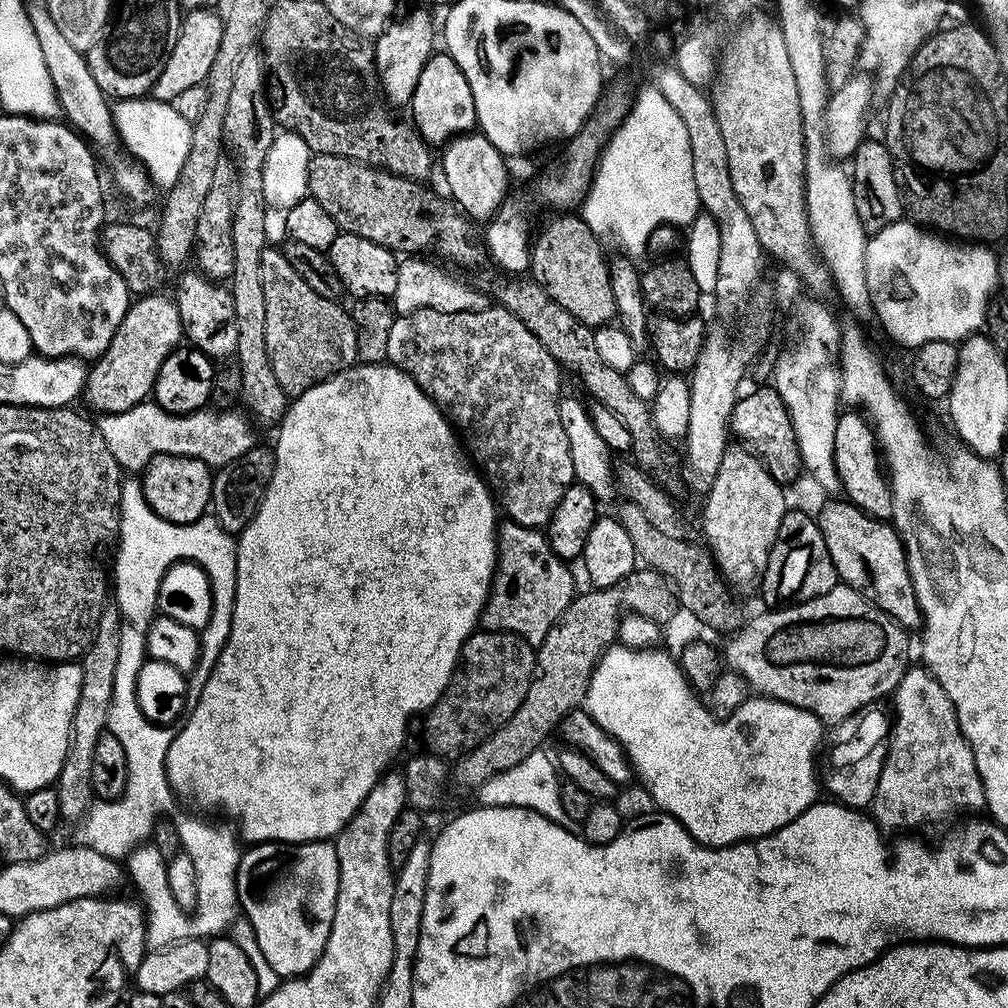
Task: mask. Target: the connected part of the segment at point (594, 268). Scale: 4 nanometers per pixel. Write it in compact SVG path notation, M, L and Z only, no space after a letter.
M576 218L572 232L560 232L559 226L552 224L545 232L535 233L530 265L531 279L539 282L562 310L570 310L578 322L593 330L617 319L610 264L604 261L600 244L601 237L590 230L583 218Z

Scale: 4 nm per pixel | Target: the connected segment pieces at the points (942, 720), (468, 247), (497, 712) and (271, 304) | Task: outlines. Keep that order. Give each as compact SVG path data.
M923 666L909 667L905 672L903 678L900 680L899 686L894 693L894 699L896 699L896 712L894 708L894 719L890 729L890 735L888 738L888 753L884 759L884 765L882 766L882 774L878 778L878 788L876 790L876 796L872 799L870 805L870 815L881 829L889 830L888 828L924 828L927 824L940 824L943 820L951 818L955 812L960 812L963 808L969 808L969 813L976 814L976 812L985 807L984 802L984 787L980 781L980 775L978 774L978 766L974 762L974 754L972 753L972 747L968 744L968 740L962 734L960 729L960 723L956 717L956 707L950 702L950 698L946 698L946 690L942 690L942 686L937 680L934 679L932 673Z
M317 152L309 162L308 196L316 200L318 206L322 206L322 210L330 214L330 218L334 218L340 232L353 232L362 238L370 238L370 242L378 242L402 254L437 252L438 255L445 256L464 268L479 269L487 265L490 260L488 247L484 245L483 235L478 231L477 225L463 211L458 210L455 203L447 199L444 201L442 197L427 192L424 187L423 183L409 180L406 176L395 176L383 168L361 164L359 160L347 160L345 156L338 154Z
M477 630L469 636L460 651L460 662L452 674L452 681L438 698L438 702L428 709L424 720L424 744L429 753L441 758L459 758L474 750L494 730L507 722L522 706L522 698L526 698L526 690L530 690L532 675L536 671L536 654L533 645L528 644L518 634L509 632L485 632Z
M265 246L262 254L262 290L266 290L266 354L270 354L270 366L274 366L274 378L289 398L301 396L306 390L326 382L331 376L353 367L358 357L358 334L354 330L352 313L343 303L324 298L312 289L306 278L294 270L279 247Z

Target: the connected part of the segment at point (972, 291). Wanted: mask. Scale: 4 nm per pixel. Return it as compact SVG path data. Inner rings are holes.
M901 218L890 226L882 230L871 233L866 246L866 290L870 290L870 308L876 311L876 316L880 319L880 324L885 332L900 344L905 344L908 350L921 348L926 342L935 340L950 340L953 342L963 341L965 338L979 333L984 325L984 315L986 314L988 300L994 295L998 288L998 266L996 265L996 252L991 247L980 242L957 242L952 238L945 238L919 223L908 218Z

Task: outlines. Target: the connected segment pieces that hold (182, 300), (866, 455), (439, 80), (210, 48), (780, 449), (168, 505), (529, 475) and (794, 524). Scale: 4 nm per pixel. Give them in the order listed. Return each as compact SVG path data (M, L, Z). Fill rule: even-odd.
M203 271L179 273L180 282L174 299L184 323L184 336L191 347L205 352L214 362L224 362L235 357L238 346L238 314L234 314L234 298L223 283Z
M844 410L836 417L834 430L834 466L838 470L838 478L843 495L856 508L860 508L867 516L876 520L892 519L892 485L888 483L886 469L882 463L882 453L876 442L876 430L871 420L860 410Z
M437 51L424 61L416 89L410 97L411 104L414 127L429 146L443 146L452 137L467 134L477 127L474 94L470 94L470 82L466 82L466 74L462 74L458 62L454 62L454 58L449 56L447 51Z
M215 7L194 8L181 19L178 42L174 42L174 50L154 82L151 99L175 102L182 91L203 85L209 72L217 67L216 55L224 44L224 20L216 11Z
M775 387L756 388L753 392L745 391L733 406L730 432L737 441L743 442L755 455L763 460L768 467L768 473L776 479L781 486L801 475L800 447L796 441L792 418L782 398L776 393ZM745 440L745 441L744 441Z
M162 454L155 456L142 472L146 502L166 522L192 524L209 511L212 502L213 469L206 462L189 456Z
M489 306L486 310L477 312L443 312L442 310L423 308L397 315L394 326L390 326L390 339L386 354L388 355L387 363L400 372L406 373L424 392L424 395L430 397L437 408L447 416L449 424L458 433L472 463L484 477L485 484L491 488L492 495L502 509L503 515L522 526L543 529L554 514L558 502L562 502L562 496L566 494L566 490L576 479L574 458L570 458L570 442L566 442L566 430L562 430L562 418L560 417L559 403L562 399L560 372L562 373L562 366L552 357L550 350L546 350L546 346L542 346L542 342L538 342L538 338L534 338L534 334L530 330L526 330L526 326L522 326L520 319L510 310L499 306Z
M789 507L778 526L778 534L766 562L764 579L760 581L758 589L759 595L764 595L768 603L765 605L801 604L834 590L837 583L836 567L830 558L830 550L826 550L826 538L822 538L817 517L800 508Z

